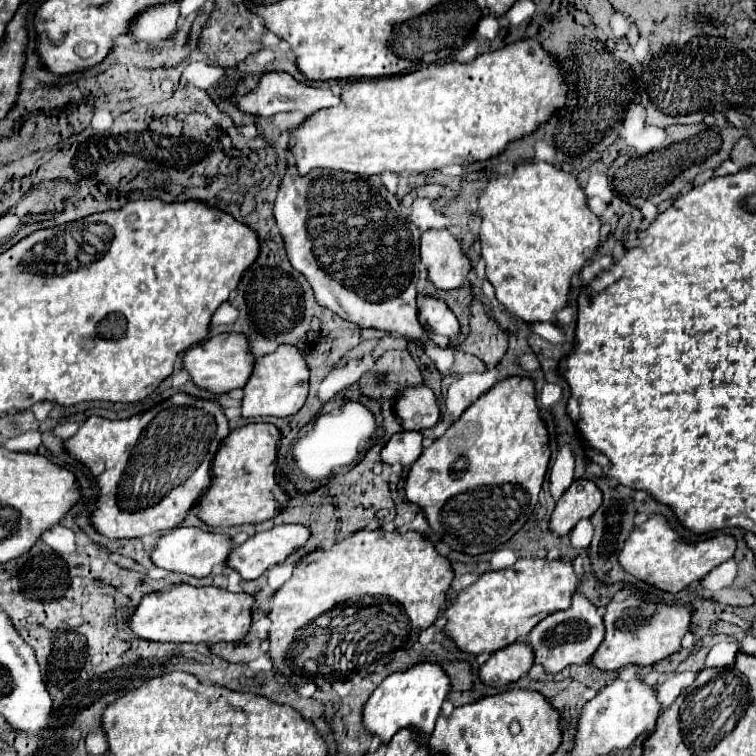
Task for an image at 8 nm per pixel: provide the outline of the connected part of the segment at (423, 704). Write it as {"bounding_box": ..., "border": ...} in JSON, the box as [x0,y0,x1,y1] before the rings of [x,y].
{"bounding_box":[363,663,451,743],"border":[[[417,663],[405,671],[391,673],[365,703],[363,723],[373,735],[379,735],[383,743],[387,743],[403,727],[413,727],[419,735],[427,737],[441,715],[441,705],[447,699],[449,689],[451,677],[439,663]]]}

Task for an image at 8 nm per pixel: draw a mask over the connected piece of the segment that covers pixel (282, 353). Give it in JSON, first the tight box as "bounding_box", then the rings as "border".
{"bounding_box":[241,329,309,417],"border":[[[249,329],[249,333],[243,333],[249,337],[251,353],[257,357],[255,369],[243,387],[243,405],[241,415],[243,417],[289,417],[295,415],[309,393],[309,365],[305,361],[305,355],[295,345],[280,344],[273,337],[268,337]]]}

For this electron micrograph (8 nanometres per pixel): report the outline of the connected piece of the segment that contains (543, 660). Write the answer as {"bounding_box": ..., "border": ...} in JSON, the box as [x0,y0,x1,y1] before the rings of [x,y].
{"bounding_box":[527,593,605,675],"border":[[[575,593],[569,609],[551,613],[549,617],[545,617],[541,623],[537,623],[531,629],[527,643],[533,645],[535,663],[541,663],[547,673],[555,675],[561,669],[565,669],[567,665],[589,661],[593,657],[593,653],[597,651],[597,647],[601,645],[603,635],[605,635],[605,627],[603,627],[601,615],[597,613],[597,607],[581,593]]]}

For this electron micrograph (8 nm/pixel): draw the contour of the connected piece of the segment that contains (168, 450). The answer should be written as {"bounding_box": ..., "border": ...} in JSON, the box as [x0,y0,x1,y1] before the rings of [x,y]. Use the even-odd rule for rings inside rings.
{"bounding_box":[65,393,229,539],"border":[[[175,393],[173,397],[161,401],[159,405],[155,405],[155,407],[151,407],[151,409],[147,409],[145,413],[133,415],[133,417],[129,417],[129,419],[121,419],[121,421],[115,419],[115,421],[111,421],[111,419],[105,419],[105,417],[89,417],[89,419],[79,427],[79,431],[77,431],[73,437],[69,437],[69,439],[65,441],[65,449],[69,451],[71,457],[75,457],[77,461],[85,463],[85,465],[91,469],[91,473],[97,477],[97,483],[99,483],[99,499],[97,499],[97,509],[95,509],[93,515],[91,515],[93,527],[95,527],[99,533],[103,533],[105,537],[109,537],[109,539],[113,539],[113,537],[117,537],[117,539],[131,539],[131,537],[145,537],[145,535],[149,535],[149,533],[153,533],[153,531],[167,531],[167,529],[173,529],[173,527],[177,527],[177,525],[185,519],[185,515],[195,507],[195,503],[197,503],[197,501],[203,497],[203,493],[209,489],[209,485],[211,485],[211,463],[213,463],[213,457],[215,457],[215,453],[217,453],[219,443],[221,443],[227,435],[229,435],[229,421],[227,421],[227,417],[225,417],[225,413],[223,413],[223,407],[221,407],[215,399],[197,399],[197,397],[187,395],[187,393]]]}

